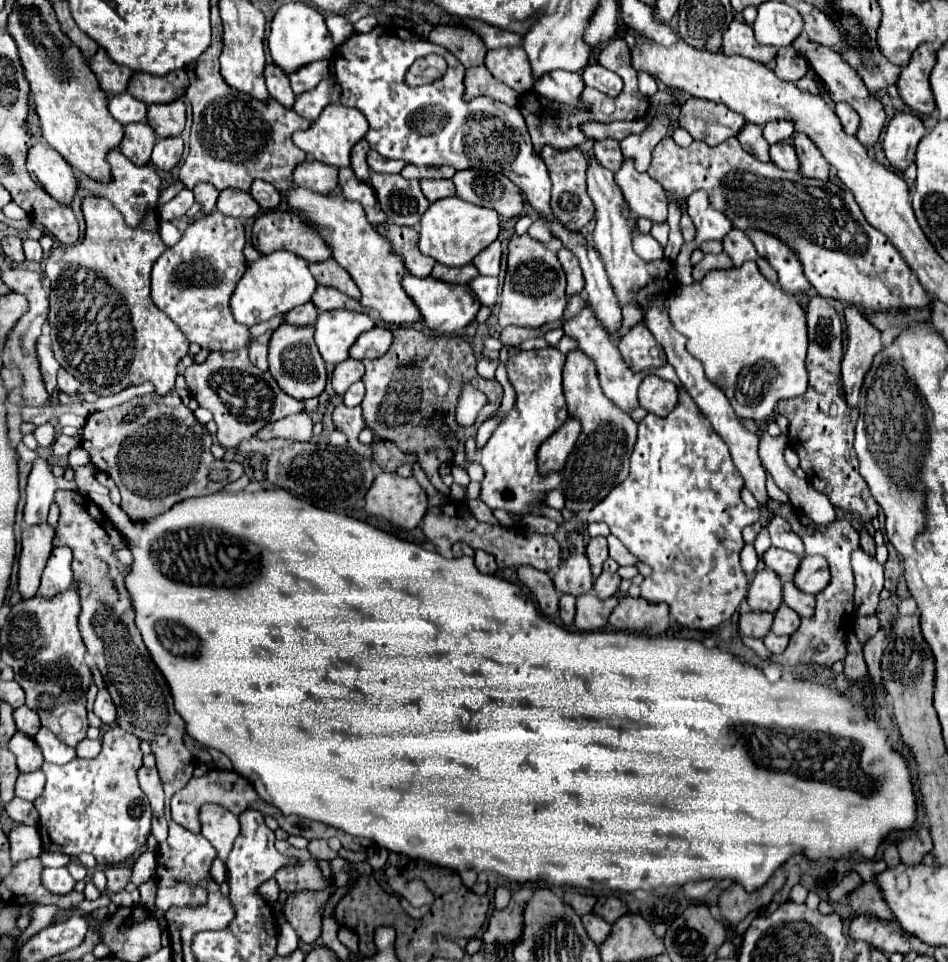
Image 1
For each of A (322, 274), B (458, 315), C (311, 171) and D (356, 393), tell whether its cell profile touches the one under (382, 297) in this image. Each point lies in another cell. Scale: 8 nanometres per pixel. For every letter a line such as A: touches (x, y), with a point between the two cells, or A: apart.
A: touches (349, 276)
B: touches (411, 298)
C: touches (312, 190)
D: apart

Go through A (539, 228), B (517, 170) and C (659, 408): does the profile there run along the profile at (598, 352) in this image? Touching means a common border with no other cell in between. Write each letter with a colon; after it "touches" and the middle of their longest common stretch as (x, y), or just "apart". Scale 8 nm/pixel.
A: apart
B: touches (601, 325)
C: touches (637, 389)

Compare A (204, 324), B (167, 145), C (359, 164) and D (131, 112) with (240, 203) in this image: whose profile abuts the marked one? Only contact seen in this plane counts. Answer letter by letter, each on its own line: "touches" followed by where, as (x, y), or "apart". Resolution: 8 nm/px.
A: touches (228, 215)
B: apart
C: apart
D: apart

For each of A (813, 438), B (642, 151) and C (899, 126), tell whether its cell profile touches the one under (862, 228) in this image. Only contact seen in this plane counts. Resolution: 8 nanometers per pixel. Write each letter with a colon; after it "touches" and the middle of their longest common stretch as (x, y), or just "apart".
A: touches (821, 296)
B: touches (652, 152)
C: apart

